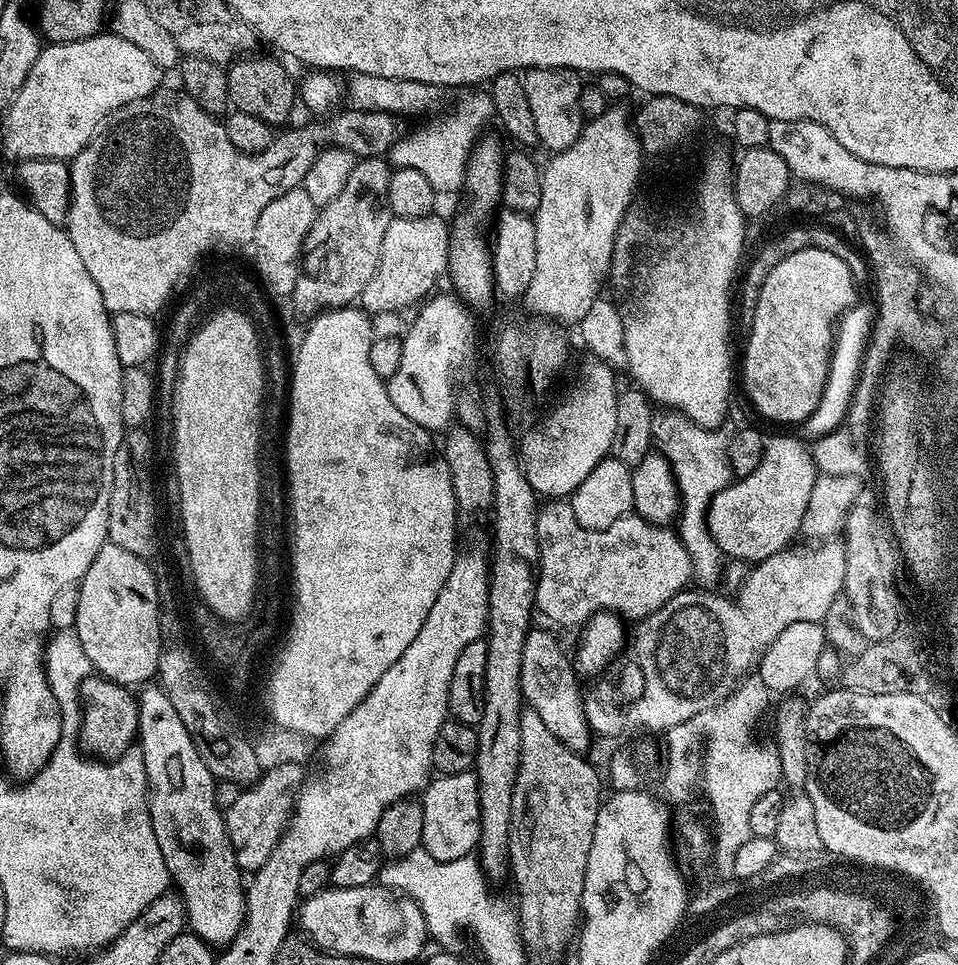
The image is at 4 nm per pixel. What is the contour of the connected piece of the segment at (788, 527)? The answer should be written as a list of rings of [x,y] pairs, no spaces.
[[[776,436],[767,441],[762,454],[762,462],[754,469],[754,474],[733,479],[728,487],[723,488],[708,507],[708,532],[725,557],[733,556],[736,560],[752,560],[759,562],[774,554],[785,551],[792,539],[797,539],[802,522],[802,514],[806,514],[806,502],[810,502],[810,490],[814,490],[814,482],[818,469],[812,463],[812,453],[803,439],[796,436]]]

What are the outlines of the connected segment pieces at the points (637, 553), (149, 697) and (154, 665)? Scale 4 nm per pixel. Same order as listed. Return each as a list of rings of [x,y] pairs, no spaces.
[[[556,498],[545,504],[538,510],[536,606],[537,610],[548,612],[554,618],[554,625],[579,629],[599,617],[596,616],[599,612],[612,612],[608,614],[625,621],[639,622],[670,602],[670,598],[685,591],[691,585],[688,583],[693,583],[692,559],[679,535],[673,529],[671,532],[671,527],[629,514],[618,518],[614,526],[606,526],[606,530],[586,530],[578,526],[571,503]]]
[[[144,686],[138,692],[138,707],[140,709],[140,726],[138,729],[138,746],[144,751],[144,765],[146,766],[146,778],[148,779],[148,809],[150,818],[154,826],[154,838],[158,838],[158,847],[162,850],[162,858],[166,858],[166,870],[168,871],[171,883],[181,900],[184,901],[184,911],[186,913],[186,924],[191,931],[213,946],[227,946],[238,934],[238,930],[244,925],[244,898],[246,895],[246,884],[242,877],[242,870],[236,864],[232,843],[228,837],[228,831],[224,825],[224,812],[216,803],[216,777],[206,770],[206,762],[198,754],[186,726],[182,726],[182,718],[178,718],[178,713],[174,711],[174,706],[170,703],[170,698],[166,698],[163,688],[159,686]]]
[[[105,542],[90,562],[90,570],[78,582],[78,618],[75,630],[90,658],[93,669],[103,679],[121,686],[144,686],[158,670],[162,651],[159,634],[159,590],[156,573],[142,556]]]

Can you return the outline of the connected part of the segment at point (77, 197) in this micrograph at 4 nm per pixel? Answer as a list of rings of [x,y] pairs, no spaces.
[[[177,90],[177,92],[164,91],[151,92],[146,98],[130,102],[112,113],[111,122],[105,123],[92,137],[91,142],[77,156],[73,156],[70,161],[70,191],[66,201],[66,231],[70,242],[74,242],[74,250],[78,250],[78,258],[82,258],[82,266],[86,266],[86,270],[90,270],[90,278],[94,278],[94,282],[98,286],[98,290],[102,294],[102,302],[112,314],[118,312],[142,314],[143,316],[156,314],[156,311],[171,298],[176,283],[199,262],[200,256],[207,257],[217,245],[232,250],[234,246],[236,248],[241,246],[243,242],[249,241],[249,236],[252,236],[252,230],[255,228],[257,219],[261,217],[262,210],[266,210],[266,206],[270,206],[270,202],[274,202],[274,198],[282,198],[282,194],[286,194],[286,190],[294,190],[303,185],[306,170],[310,170],[310,166],[316,160],[316,153],[318,146],[320,146],[316,144],[322,143],[323,140],[333,140],[336,143],[333,145],[337,149],[351,152],[357,158],[365,156],[384,158],[391,153],[396,141],[402,135],[400,124],[396,121],[399,119],[393,113],[382,110],[366,110],[364,112],[360,108],[348,106],[345,107],[345,112],[337,111],[335,113],[337,116],[325,128],[320,128],[317,132],[312,128],[289,127],[284,130],[289,130],[289,132],[284,132],[281,136],[280,133],[273,135],[270,146],[266,146],[266,150],[240,152],[234,146],[234,142],[230,142],[230,134],[226,134],[223,123],[213,113],[202,110],[202,106],[198,106],[198,102],[194,102],[194,98],[190,98],[187,92],[183,90]]]

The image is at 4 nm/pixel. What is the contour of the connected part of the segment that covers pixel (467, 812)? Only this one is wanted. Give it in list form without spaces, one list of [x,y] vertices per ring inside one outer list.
[[[475,771],[437,775],[423,789],[422,803],[422,847],[430,854],[430,858],[438,858],[438,862],[450,862],[463,856],[472,856],[477,851],[480,843],[480,781]]]

